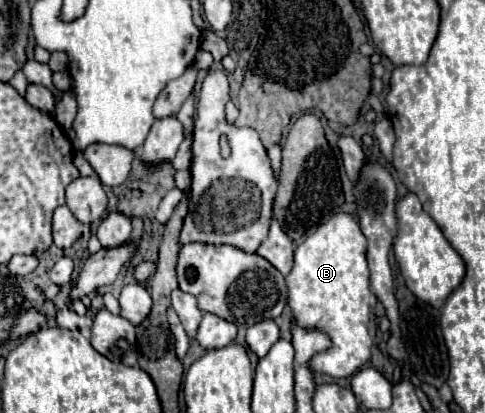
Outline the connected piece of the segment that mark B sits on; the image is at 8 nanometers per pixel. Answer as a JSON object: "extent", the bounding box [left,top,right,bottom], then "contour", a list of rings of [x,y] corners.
{"extent":[285,214,377,378],"contour":[[[335,214],[295,250],[295,266],[285,276],[293,320],[305,330],[321,330],[331,338],[331,346],[309,360],[311,370],[317,374],[347,378],[371,358],[373,338],[369,334],[369,320],[377,298],[369,290],[365,250],[367,240],[361,226],[349,214]]]}

